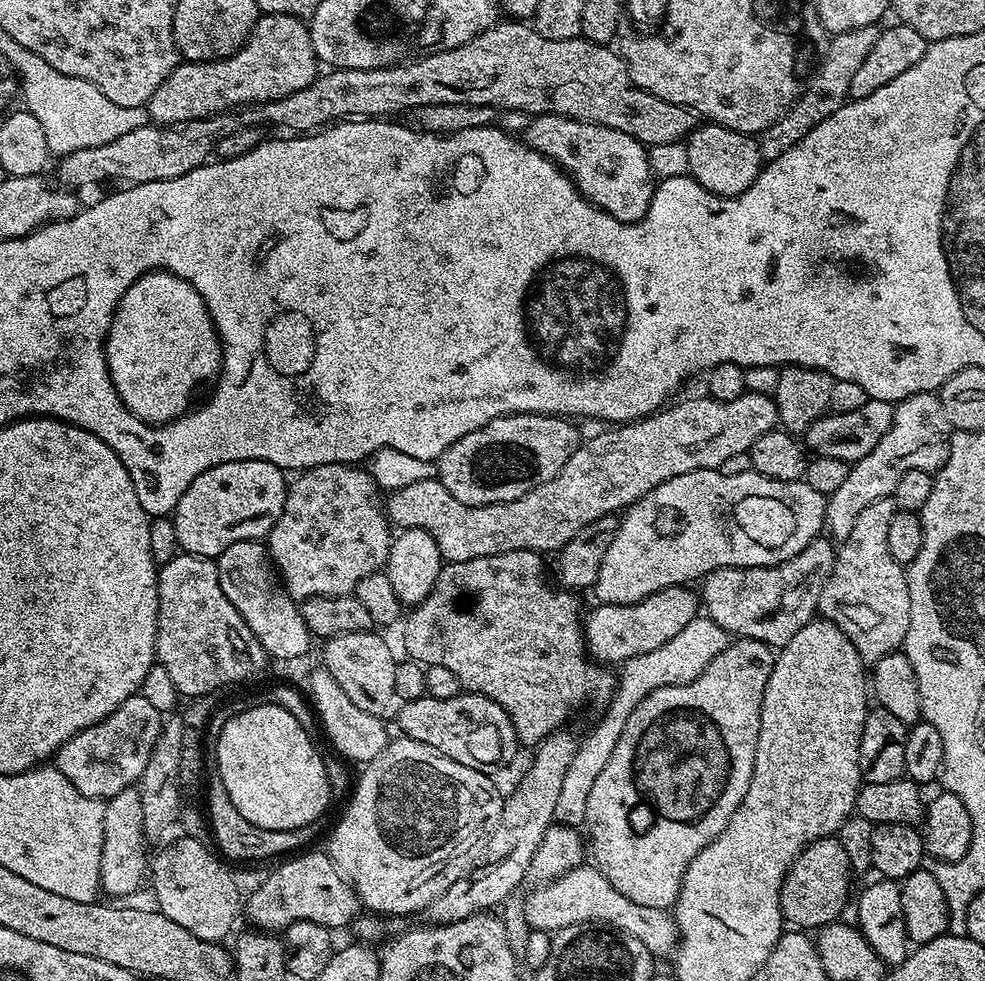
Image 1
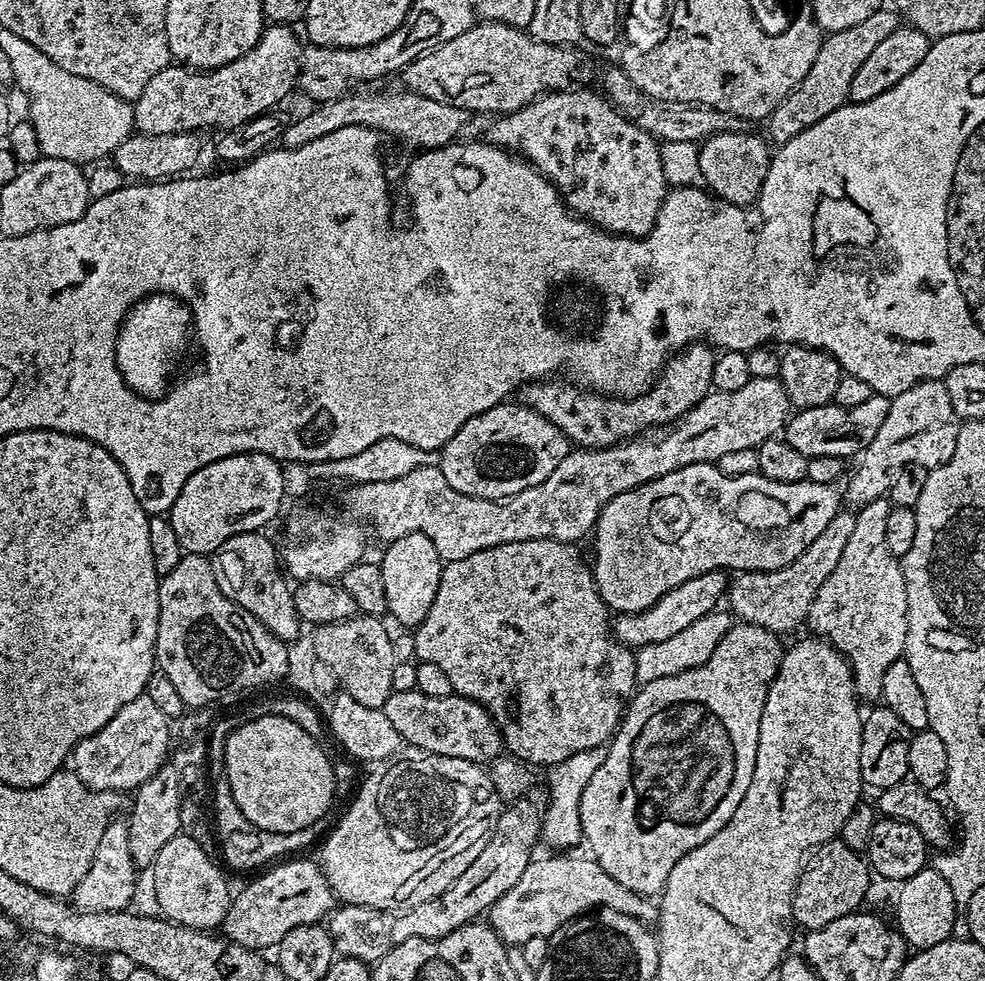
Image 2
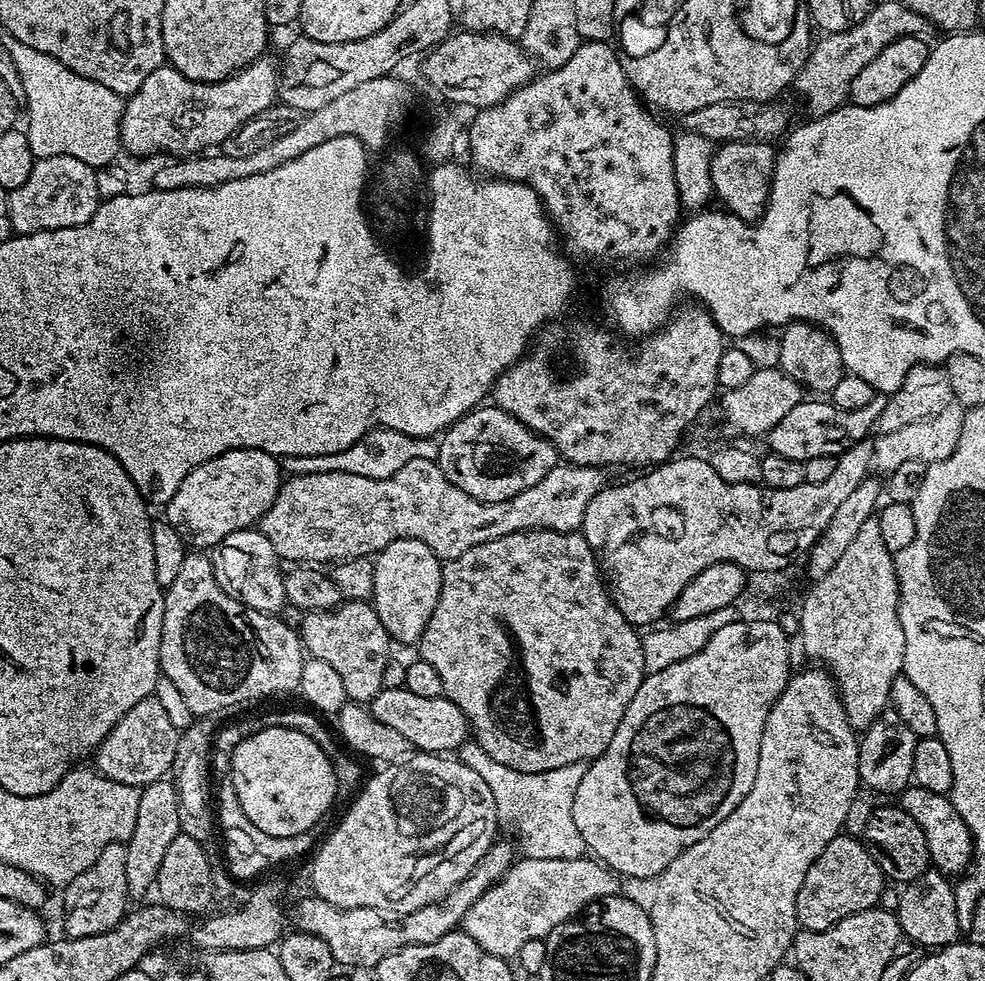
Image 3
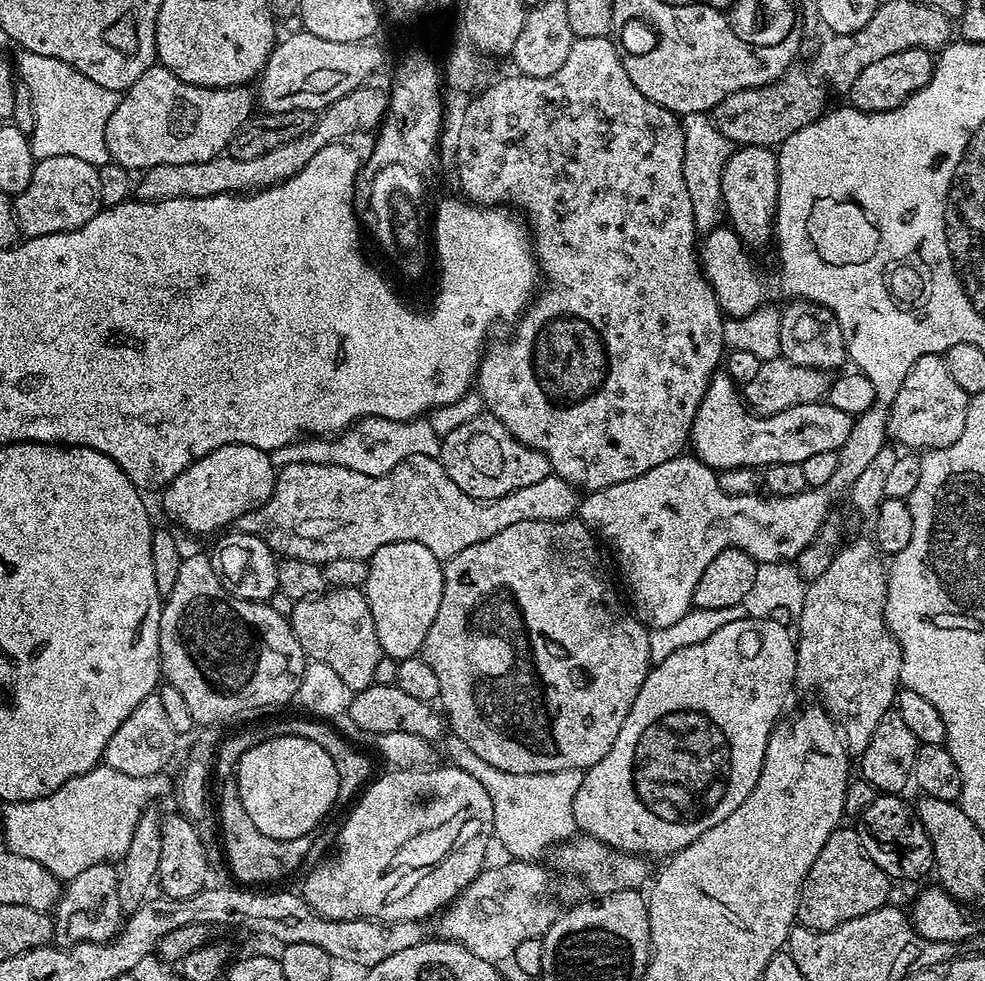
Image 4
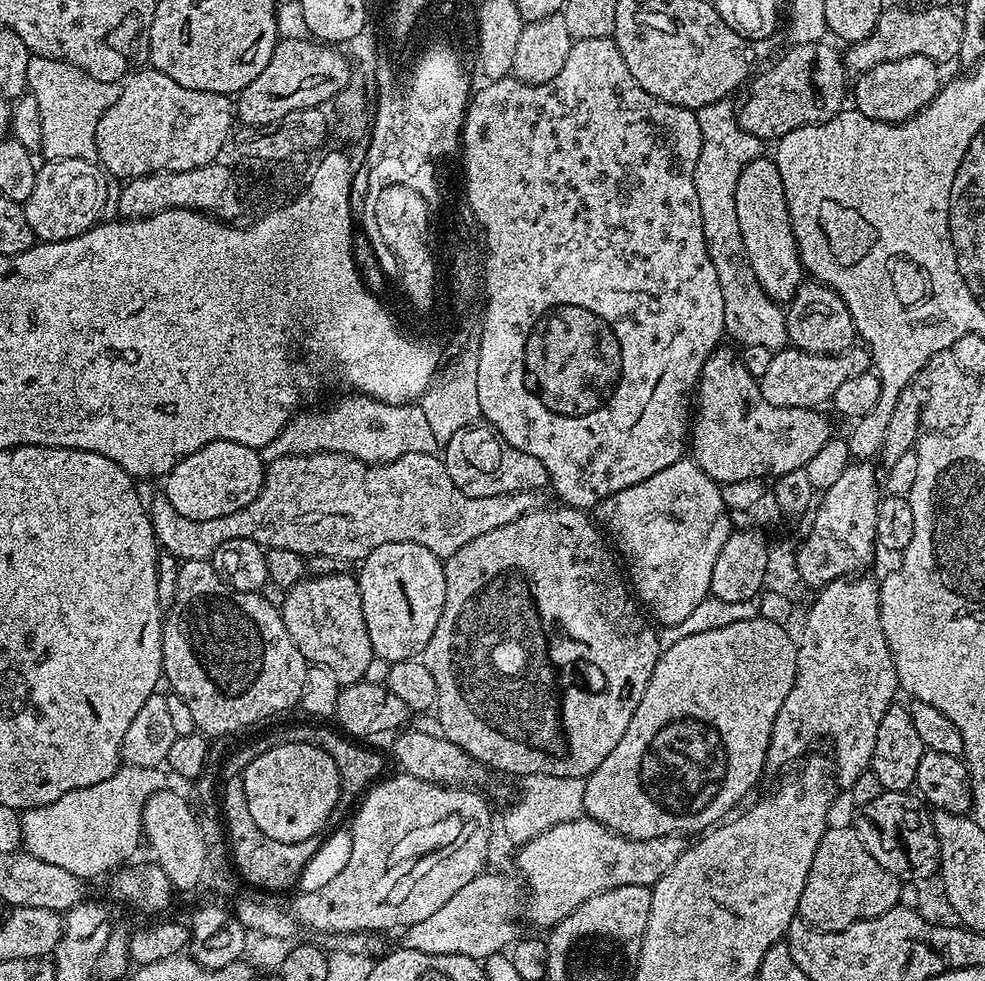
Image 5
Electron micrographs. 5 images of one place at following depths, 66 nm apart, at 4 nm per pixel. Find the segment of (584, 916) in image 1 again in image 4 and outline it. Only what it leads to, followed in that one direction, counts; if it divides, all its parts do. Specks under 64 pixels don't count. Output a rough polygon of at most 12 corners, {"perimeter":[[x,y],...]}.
{"perimeter":[[549,869],[481,870],[439,935],[493,962],[540,940],[558,915]]}

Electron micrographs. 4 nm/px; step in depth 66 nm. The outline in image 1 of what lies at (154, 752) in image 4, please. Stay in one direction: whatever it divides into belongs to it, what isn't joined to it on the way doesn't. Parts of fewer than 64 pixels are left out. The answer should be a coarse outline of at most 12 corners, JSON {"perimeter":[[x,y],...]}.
{"perimeter":[[131,696],[71,736],[54,767],[107,801],[139,781],[161,712]]}

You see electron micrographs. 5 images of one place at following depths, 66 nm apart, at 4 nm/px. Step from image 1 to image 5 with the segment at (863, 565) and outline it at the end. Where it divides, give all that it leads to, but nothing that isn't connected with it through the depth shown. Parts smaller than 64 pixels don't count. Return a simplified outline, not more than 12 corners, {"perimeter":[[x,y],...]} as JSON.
{"perimeter":[[831,580],[798,632],[767,763],[819,736],[869,771],[897,699],[880,589]]}

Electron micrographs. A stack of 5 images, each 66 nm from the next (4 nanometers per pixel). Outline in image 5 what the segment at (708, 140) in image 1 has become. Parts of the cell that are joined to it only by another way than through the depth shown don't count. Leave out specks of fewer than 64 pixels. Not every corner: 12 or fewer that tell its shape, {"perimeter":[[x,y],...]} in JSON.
{"perimeter":[[775,159],[738,174],[734,211],[756,283],[781,306],[806,273]]}

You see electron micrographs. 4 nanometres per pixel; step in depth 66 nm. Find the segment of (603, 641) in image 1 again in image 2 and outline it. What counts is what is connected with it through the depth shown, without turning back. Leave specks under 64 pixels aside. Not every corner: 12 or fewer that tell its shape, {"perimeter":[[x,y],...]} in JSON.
{"perimeter":[[722,570],[687,579],[642,612],[621,613],[613,635],[634,650],[715,611]]}

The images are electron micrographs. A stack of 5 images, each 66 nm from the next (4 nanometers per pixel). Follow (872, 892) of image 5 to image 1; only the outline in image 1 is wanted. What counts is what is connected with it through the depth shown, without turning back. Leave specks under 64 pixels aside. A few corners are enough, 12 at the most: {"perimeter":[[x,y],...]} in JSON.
{"perimeter":[[836,836],[808,844],[782,884],[796,930],[837,923],[854,873]]}

